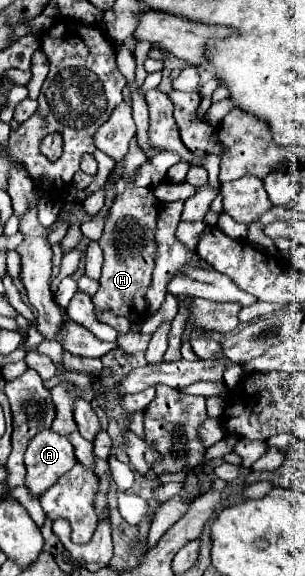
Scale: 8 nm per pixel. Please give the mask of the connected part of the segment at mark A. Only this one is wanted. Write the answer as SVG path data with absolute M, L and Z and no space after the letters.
M51 429L39 431L25 451L25 485L35 495L43 495L57 477L65 475L77 463L71 441Z

